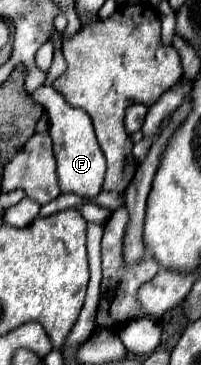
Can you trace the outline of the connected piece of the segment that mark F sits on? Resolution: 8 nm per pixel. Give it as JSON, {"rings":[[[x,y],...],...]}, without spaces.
{"rings":[[[44,85],[32,93],[32,97],[46,109],[50,121],[50,137],[54,141],[54,157],[58,165],[58,181],[62,193],[74,193],[84,199],[94,199],[102,191],[104,173],[106,173],[106,159],[104,153],[94,141],[92,119],[86,111],[80,111],[64,101],[64,97],[50,85]]]}

